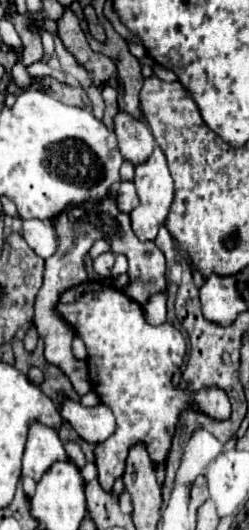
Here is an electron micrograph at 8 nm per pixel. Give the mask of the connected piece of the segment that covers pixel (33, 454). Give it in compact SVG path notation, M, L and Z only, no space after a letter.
M38 420L30 422L22 458L22 476L30 476L38 482L40 476L58 460L68 460L58 432L46 424L38 424Z

